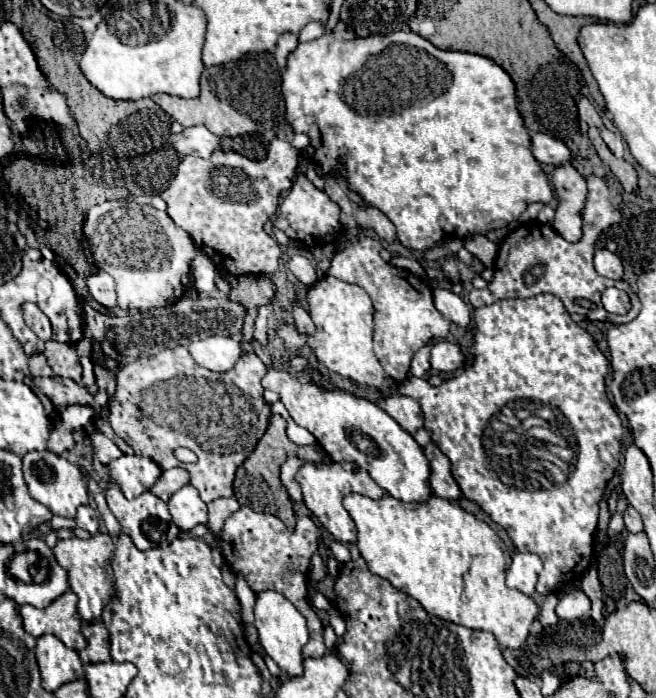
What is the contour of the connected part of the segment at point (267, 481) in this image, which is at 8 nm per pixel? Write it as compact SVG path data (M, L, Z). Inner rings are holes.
M272 414L268 430L264 432L260 442L256 444L254 452L238 468L238 474L236 474L236 480L234 480L234 496L242 506L248 506L256 512L274 514L276 518L280 518L288 526L288 530L294 530L296 516L294 516L294 510L292 510L290 496L288 496L286 488L282 488L282 482L280 482L280 464L288 456L300 456L306 462L320 462L322 458L320 458L318 446L298 446L298 444L290 442L284 428L286 428L284 418L278 416L278 414Z

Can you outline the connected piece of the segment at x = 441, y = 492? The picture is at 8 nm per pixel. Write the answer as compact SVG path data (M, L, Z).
M436 444L424 446L424 456L430 462L430 488L432 488L432 492L440 498L446 498L446 500L460 498L462 492L450 474L450 462L438 450L438 446Z

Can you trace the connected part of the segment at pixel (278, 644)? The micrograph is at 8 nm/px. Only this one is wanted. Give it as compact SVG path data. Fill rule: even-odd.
M264 590L256 594L254 616L254 626L258 628L260 644L266 650L266 654L280 666L280 670L288 672L290 676L302 674L302 646L308 642L306 618L296 610L296 606L290 600L286 600L276 590Z

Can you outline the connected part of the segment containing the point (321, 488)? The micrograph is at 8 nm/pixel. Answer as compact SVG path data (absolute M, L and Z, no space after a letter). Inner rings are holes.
M330 462L330 464L322 464L322 466L304 464L296 474L296 482L302 488L306 508L314 514L314 518L322 524L322 528L326 528L342 544L356 540L356 526L354 526L352 518L348 516L348 512L344 510L342 498L350 492L359 493L369 498L382 498L384 496L384 490L368 476L366 470L362 470L354 464L344 464L344 462L342 464Z

